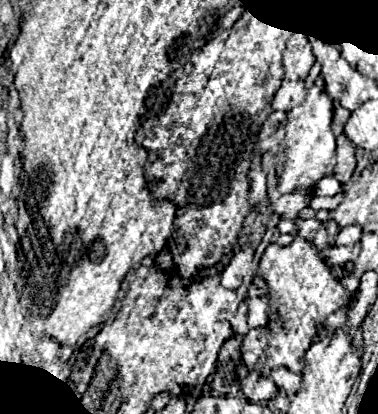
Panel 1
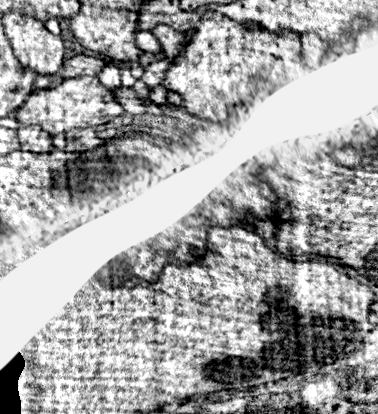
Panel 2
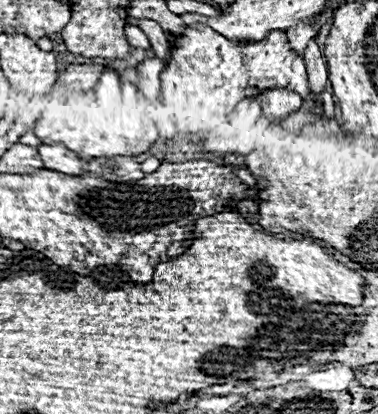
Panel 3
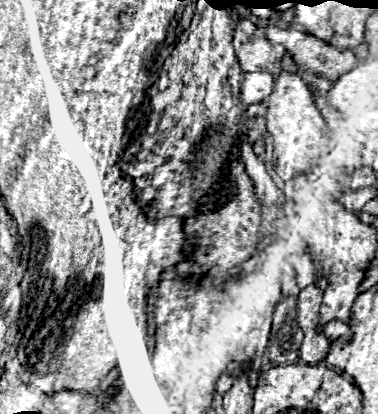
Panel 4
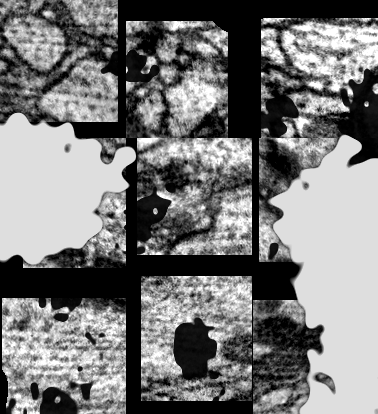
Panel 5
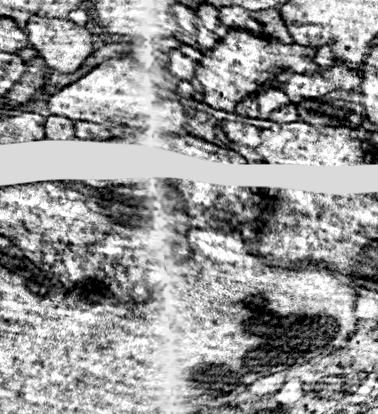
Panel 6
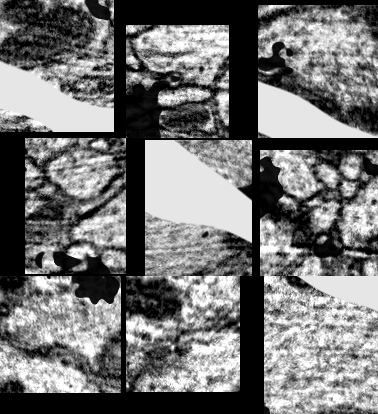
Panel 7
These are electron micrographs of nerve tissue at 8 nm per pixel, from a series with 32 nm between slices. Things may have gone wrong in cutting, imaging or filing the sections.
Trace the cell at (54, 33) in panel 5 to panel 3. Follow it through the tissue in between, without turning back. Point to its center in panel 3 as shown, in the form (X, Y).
(25, 64)

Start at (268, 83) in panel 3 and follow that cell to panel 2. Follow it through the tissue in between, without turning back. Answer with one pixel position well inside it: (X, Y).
(218, 61)

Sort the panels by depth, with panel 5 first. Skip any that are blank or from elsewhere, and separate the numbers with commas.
5, 7, 6, 4, 1, 2, 3

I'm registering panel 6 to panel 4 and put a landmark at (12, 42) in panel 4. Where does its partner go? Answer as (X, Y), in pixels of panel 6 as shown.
(7, 405)

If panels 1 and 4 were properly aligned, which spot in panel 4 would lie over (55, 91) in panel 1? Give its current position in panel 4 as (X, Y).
(17, 144)

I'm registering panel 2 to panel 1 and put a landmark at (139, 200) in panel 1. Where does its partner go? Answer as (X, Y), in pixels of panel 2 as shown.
(218, 267)

